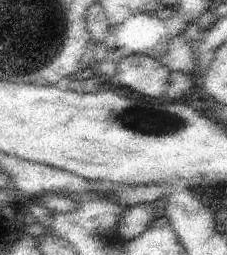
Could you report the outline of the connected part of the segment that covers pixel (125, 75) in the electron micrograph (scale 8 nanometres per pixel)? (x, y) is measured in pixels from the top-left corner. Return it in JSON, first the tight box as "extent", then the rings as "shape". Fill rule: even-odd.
{"extent":[116,54,171,98],"shape":[[[129,54],[117,66],[116,79],[120,84],[148,98],[167,94],[171,70],[150,55]]]}

